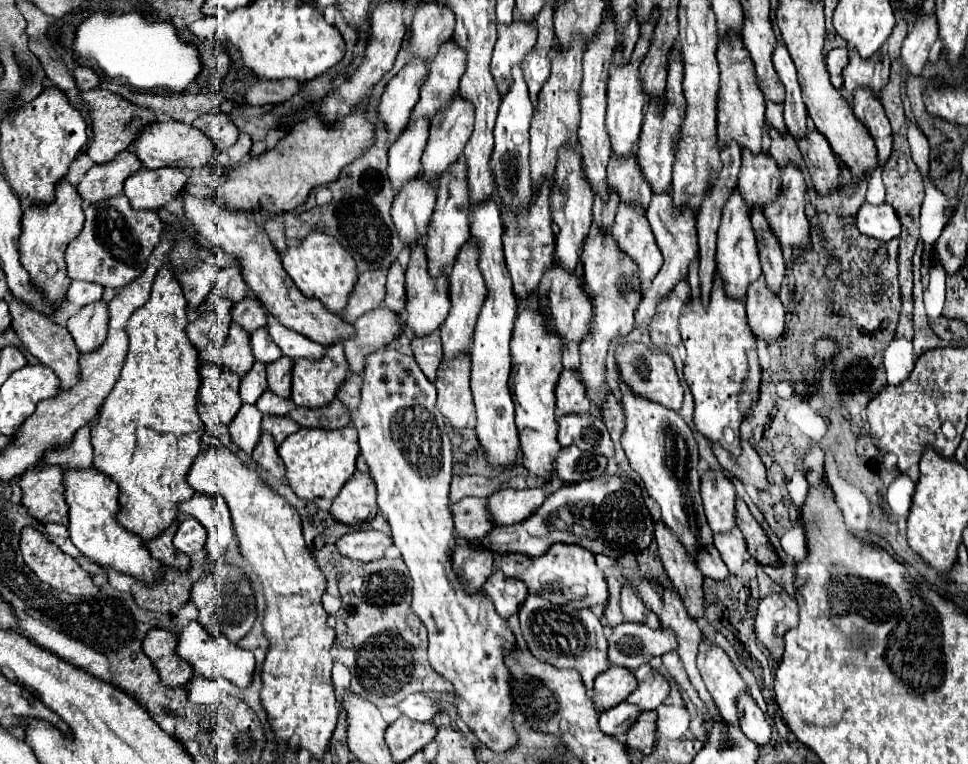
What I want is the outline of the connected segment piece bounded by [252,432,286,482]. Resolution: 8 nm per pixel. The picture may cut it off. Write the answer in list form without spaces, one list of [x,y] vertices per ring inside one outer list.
[[[262,432],[262,438],[260,438],[258,446],[256,446],[256,452],[252,454],[252,460],[258,466],[262,466],[266,472],[270,472],[274,478],[278,478],[280,482],[286,480],[286,468],[284,468],[280,456],[276,452],[276,446],[274,446],[270,434]]]

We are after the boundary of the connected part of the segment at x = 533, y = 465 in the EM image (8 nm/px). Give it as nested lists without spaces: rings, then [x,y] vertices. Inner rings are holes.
[[[530,298],[524,306],[520,306],[520,314],[514,324],[512,332],[512,372],[510,372],[510,392],[516,404],[516,426],[520,434],[520,448],[522,448],[522,464],[524,468],[544,478],[546,482],[554,474],[556,456],[560,452],[558,444],[558,422],[554,414],[554,402],[556,402],[556,382],[562,372],[562,348],[560,338],[556,334],[548,332],[548,326],[544,318],[540,316],[540,304],[538,300]]]

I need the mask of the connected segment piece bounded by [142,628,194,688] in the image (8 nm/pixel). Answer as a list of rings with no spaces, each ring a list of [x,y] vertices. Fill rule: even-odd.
[[[152,628],[142,642],[144,654],[152,660],[166,688],[184,686],[194,676],[190,664],[178,658],[174,648],[176,648],[176,634],[172,634],[166,628]]]

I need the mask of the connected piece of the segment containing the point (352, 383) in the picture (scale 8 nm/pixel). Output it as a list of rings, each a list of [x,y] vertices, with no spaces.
[[[354,374],[354,376],[348,376],[346,382],[336,392],[336,398],[340,398],[340,402],[350,412],[354,412],[358,408],[358,402],[360,402],[360,386],[362,386],[362,378],[360,378],[360,374]]]

